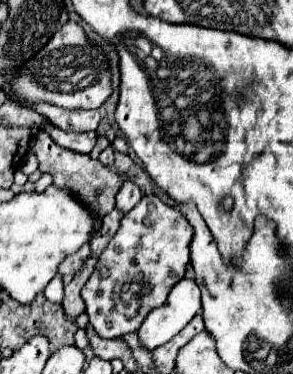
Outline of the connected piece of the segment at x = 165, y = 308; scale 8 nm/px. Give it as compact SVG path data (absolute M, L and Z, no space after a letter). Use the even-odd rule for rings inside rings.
M182 279L174 285L164 305L150 311L138 329L140 341L148 349L156 349L178 335L194 315L200 313L200 289L194 279Z

